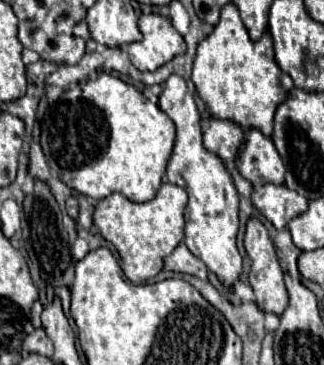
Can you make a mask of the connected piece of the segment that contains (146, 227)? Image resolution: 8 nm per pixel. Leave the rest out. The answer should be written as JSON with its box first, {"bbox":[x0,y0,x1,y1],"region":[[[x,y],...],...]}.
{"bbox":[93,183,187,283],"region":[[[163,183],[155,199],[147,203],[133,203],[121,193],[97,201],[93,223],[99,233],[113,243],[119,253],[121,269],[131,283],[145,283],[163,269],[163,259],[183,241],[183,211],[187,205],[187,191],[173,183]]]}

